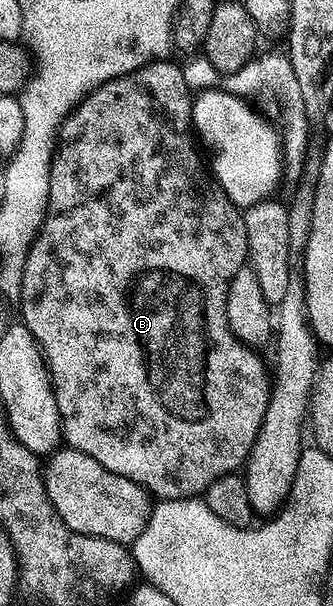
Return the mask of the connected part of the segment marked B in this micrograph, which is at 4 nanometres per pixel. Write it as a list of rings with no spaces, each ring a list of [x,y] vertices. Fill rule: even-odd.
[[[154,61],[143,63],[138,71],[133,71],[129,75],[124,75],[118,79],[112,79],[103,84],[102,87],[96,87],[88,97],[81,100],[73,108],[71,114],[61,123],[61,130],[57,133],[57,141],[53,153],[53,164],[49,170],[49,204],[45,210],[45,219],[41,222],[41,227],[37,231],[37,236],[33,239],[33,244],[29,247],[27,261],[23,269],[23,289],[19,306],[21,306],[20,322],[25,324],[35,337],[35,341],[41,346],[41,354],[45,356],[45,362],[49,369],[49,377],[53,381],[53,392],[55,401],[59,405],[59,417],[61,418],[61,438],[72,450],[79,453],[87,453],[87,457],[95,457],[103,469],[111,469],[111,473],[119,473],[119,477],[127,477],[127,481],[135,481],[139,486],[145,488],[150,496],[158,500],[167,499],[196,499],[204,496],[207,488],[213,484],[216,479],[224,475],[234,474],[238,469],[244,468],[245,461],[248,459],[251,449],[255,445],[255,437],[263,425],[263,417],[267,413],[267,401],[269,400],[269,389],[271,382],[270,372],[267,370],[267,363],[260,359],[258,352],[254,348],[247,346],[235,333],[229,328],[227,321],[227,289],[231,285],[231,277],[239,273],[239,269],[246,266],[249,258],[247,249],[247,225],[242,208],[234,205],[223,193],[223,189],[213,178],[210,168],[201,160],[202,152],[199,150],[198,140],[193,132],[193,100],[194,96],[189,90],[185,80],[185,72],[180,66],[169,63],[170,61]]]

